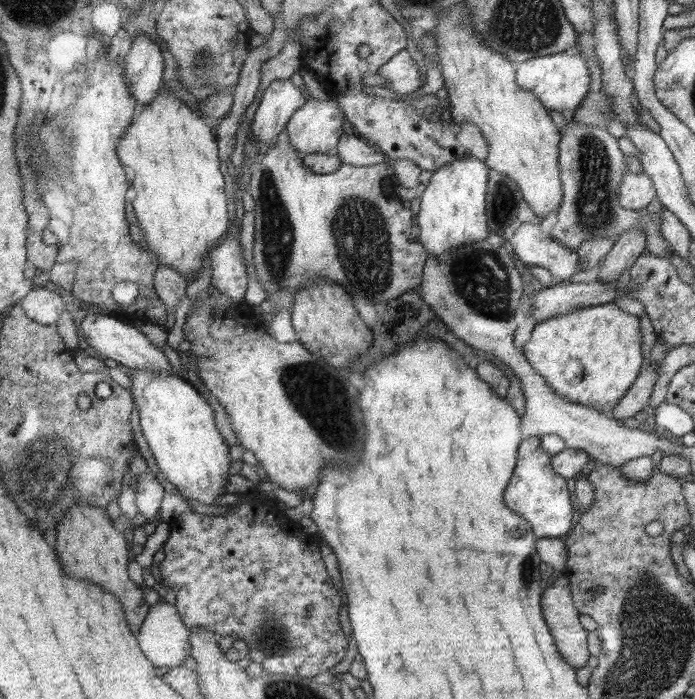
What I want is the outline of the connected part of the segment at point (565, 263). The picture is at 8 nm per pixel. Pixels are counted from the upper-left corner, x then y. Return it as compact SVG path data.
M523 222L509 242L524 266L544 268L550 272L554 283L569 283L573 274L582 270L577 252L543 235L537 224Z

